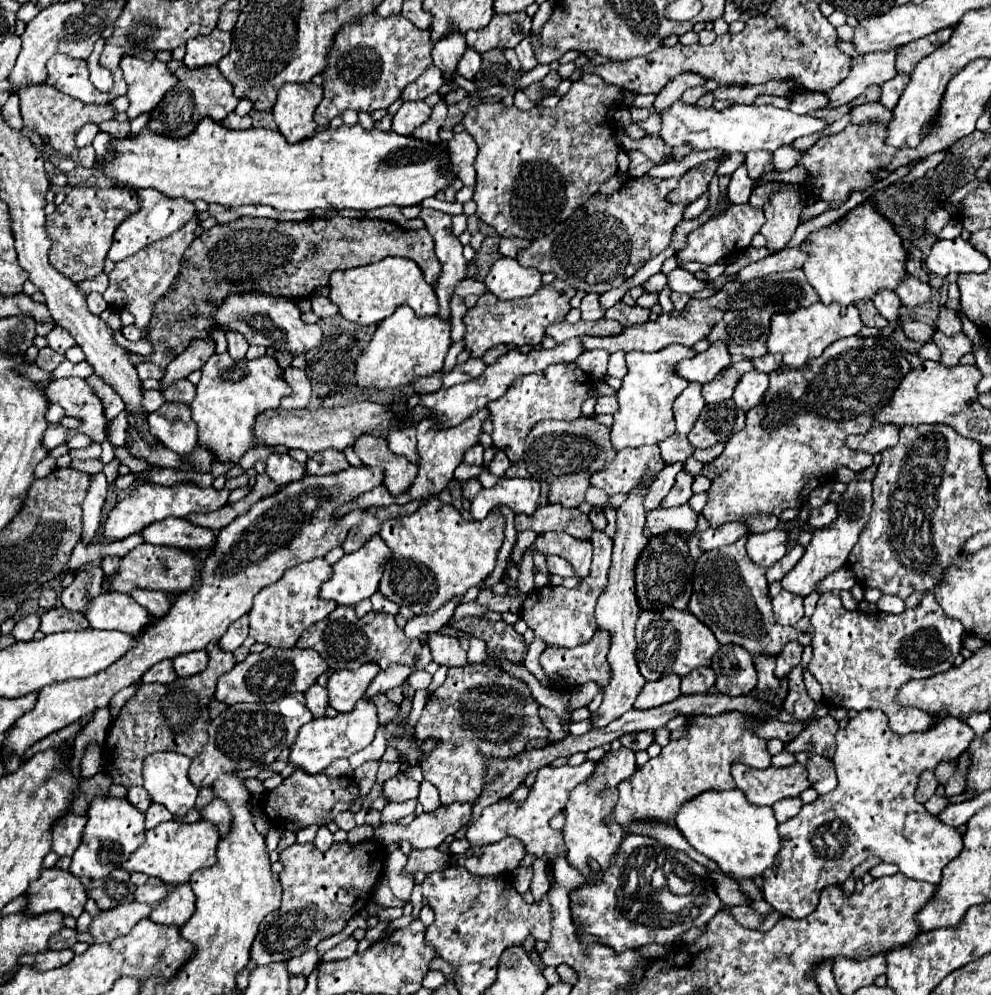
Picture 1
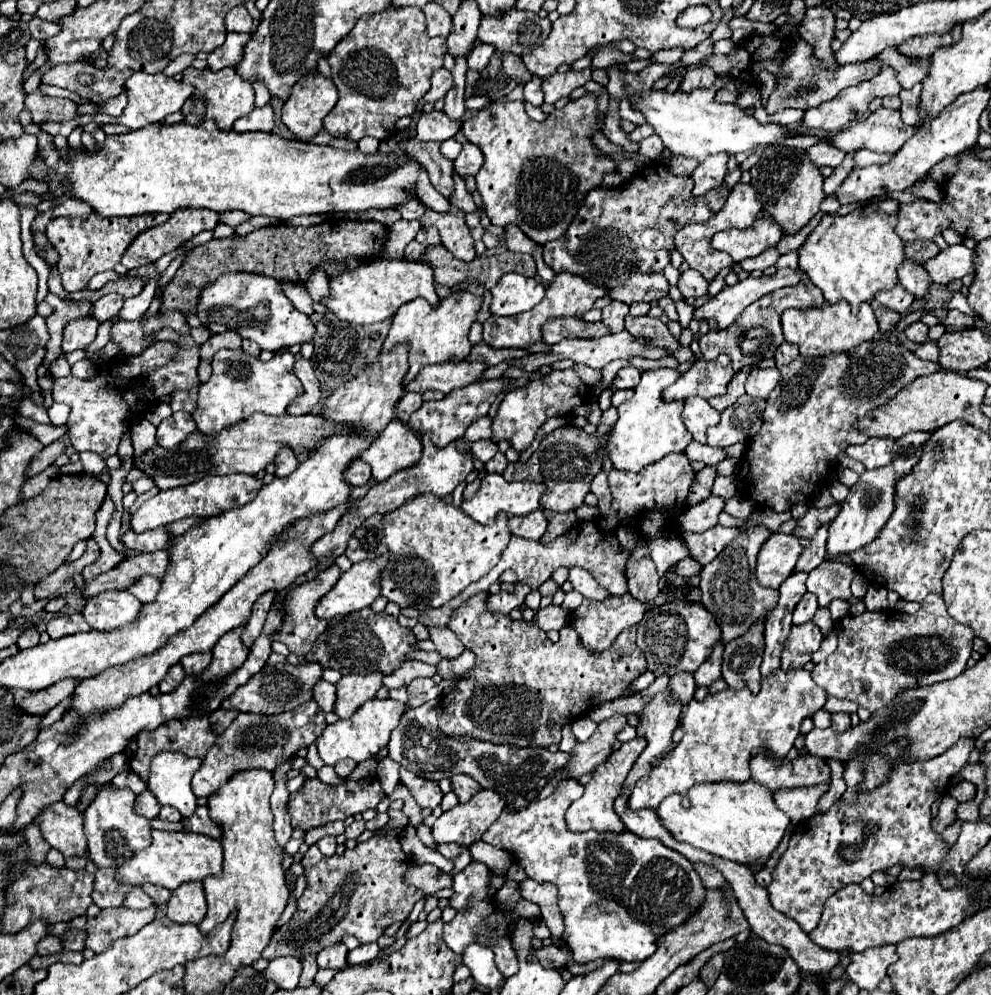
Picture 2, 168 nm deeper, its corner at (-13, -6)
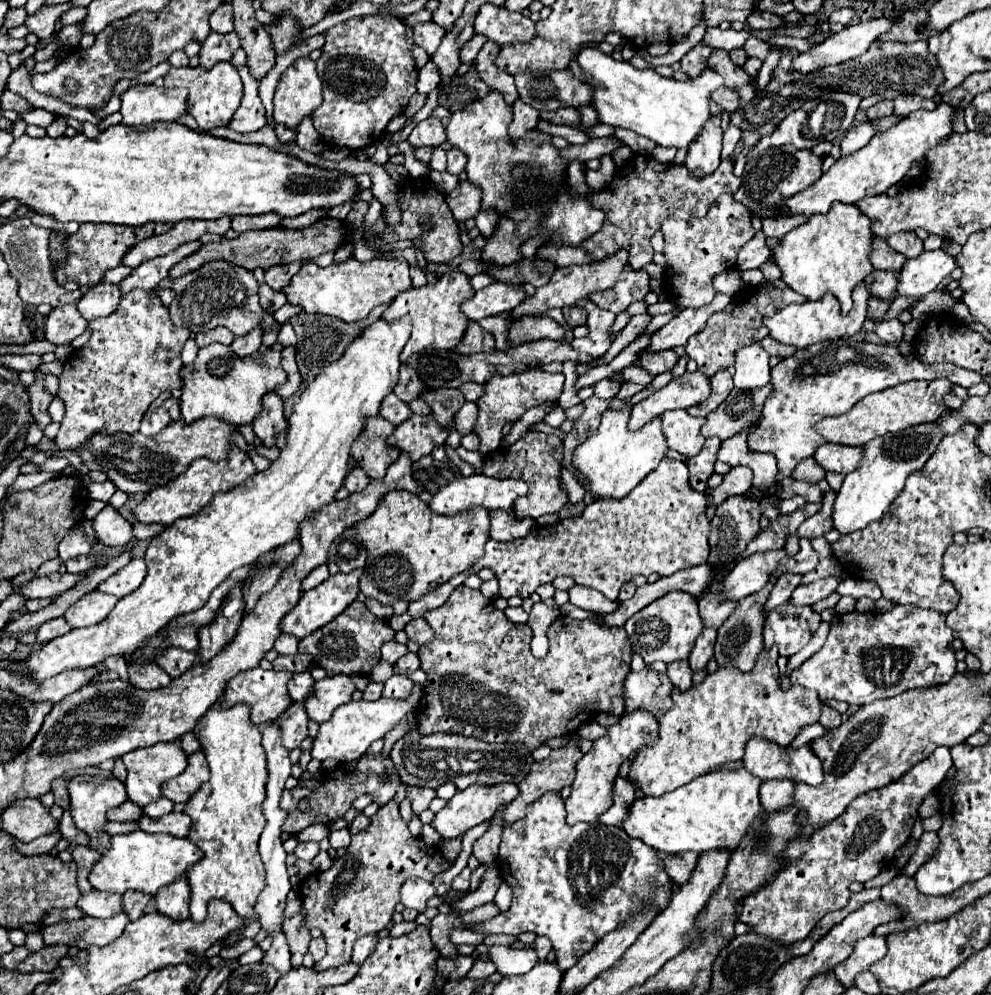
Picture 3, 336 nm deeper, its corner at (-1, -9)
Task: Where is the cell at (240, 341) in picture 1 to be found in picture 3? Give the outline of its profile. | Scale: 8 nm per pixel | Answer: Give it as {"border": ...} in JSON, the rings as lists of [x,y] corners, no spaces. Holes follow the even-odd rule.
{"border":[[[255,327],[253,331],[249,331],[249,335],[235,337],[235,341],[231,345],[233,353],[239,355],[239,357],[247,357],[247,355],[255,353],[259,349],[259,345],[261,345],[261,335],[263,335],[261,327]]]}

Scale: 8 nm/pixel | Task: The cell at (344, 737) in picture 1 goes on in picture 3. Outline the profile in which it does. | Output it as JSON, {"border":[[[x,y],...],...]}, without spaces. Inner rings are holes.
{"border":[[[415,683],[413,691],[409,693],[409,697],[405,699],[377,699],[377,701],[349,701],[341,707],[337,707],[331,715],[329,721],[321,723],[319,733],[313,741],[313,759],[335,759],[335,761],[357,761],[373,741],[381,739],[385,733],[389,733],[407,713],[411,713],[417,705],[419,699],[423,695],[423,687],[419,683]]]}

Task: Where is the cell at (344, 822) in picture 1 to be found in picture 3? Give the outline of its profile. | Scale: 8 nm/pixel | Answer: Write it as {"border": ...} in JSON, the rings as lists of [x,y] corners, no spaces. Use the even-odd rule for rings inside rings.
{"border":[[[347,829],[333,831],[333,833],[329,835],[329,843],[331,843],[331,847],[333,847],[333,849],[343,849],[343,847],[347,847],[347,845],[349,845],[349,841],[351,841],[351,835],[349,835],[349,831],[347,831]]]}

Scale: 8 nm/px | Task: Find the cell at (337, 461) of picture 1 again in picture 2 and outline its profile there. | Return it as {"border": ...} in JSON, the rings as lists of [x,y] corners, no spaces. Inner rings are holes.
{"border":[[[361,458],[353,460],[345,470],[345,482],[349,482],[351,486],[363,486],[369,478],[371,478],[371,468]]]}

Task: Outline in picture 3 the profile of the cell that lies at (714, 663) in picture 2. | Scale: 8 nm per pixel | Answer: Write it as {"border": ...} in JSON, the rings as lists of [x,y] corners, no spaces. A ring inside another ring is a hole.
{"border":[[[703,629],[701,635],[697,637],[695,641],[695,647],[689,655],[689,665],[693,671],[699,671],[699,669],[705,669],[707,661],[713,657],[713,645],[715,645],[715,635],[717,635],[717,629]]]}

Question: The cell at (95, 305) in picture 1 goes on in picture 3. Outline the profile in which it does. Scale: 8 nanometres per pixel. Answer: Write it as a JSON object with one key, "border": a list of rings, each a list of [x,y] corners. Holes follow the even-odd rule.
{"border":[[[101,281],[81,297],[77,309],[87,321],[91,321],[97,317],[107,317],[113,311],[117,311],[119,301],[121,301],[121,287]]]}

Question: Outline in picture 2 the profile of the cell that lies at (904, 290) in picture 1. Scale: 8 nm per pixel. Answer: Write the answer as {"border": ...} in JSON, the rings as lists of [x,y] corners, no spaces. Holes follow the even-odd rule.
{"border":[[[905,260],[899,266],[899,284],[919,300],[919,298],[925,298],[929,294],[931,280],[929,280],[929,274],[925,272],[923,266],[919,266],[911,260]]]}

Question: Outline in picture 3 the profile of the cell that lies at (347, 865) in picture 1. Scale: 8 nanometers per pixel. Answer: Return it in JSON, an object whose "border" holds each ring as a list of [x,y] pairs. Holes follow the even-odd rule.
{"border":[[[395,799],[381,805],[371,817],[371,825],[353,835],[347,853],[335,859],[331,869],[309,875],[301,883],[305,923],[309,929],[321,929],[327,941],[326,956],[315,963],[315,969],[349,963],[353,943],[359,937],[379,933],[391,923],[391,915],[399,903],[399,889],[407,879],[431,881],[449,865],[451,861],[443,857],[439,847],[431,847],[421,837],[413,837],[409,833]]]}

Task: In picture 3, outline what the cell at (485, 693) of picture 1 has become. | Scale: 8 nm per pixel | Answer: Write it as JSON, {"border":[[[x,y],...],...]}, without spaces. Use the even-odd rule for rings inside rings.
{"border":[[[465,585],[455,587],[445,605],[427,611],[423,617],[435,631],[435,639],[417,651],[421,669],[427,673],[423,697],[415,711],[417,731],[421,735],[445,731],[477,737],[487,743],[523,743],[531,749],[541,747],[547,739],[577,731],[597,713],[605,711],[617,717],[625,713],[623,679],[631,671],[631,647],[623,627],[605,627],[595,621],[577,621],[559,615],[547,629],[547,657],[535,659],[529,649],[531,627],[511,623],[489,599]]]}

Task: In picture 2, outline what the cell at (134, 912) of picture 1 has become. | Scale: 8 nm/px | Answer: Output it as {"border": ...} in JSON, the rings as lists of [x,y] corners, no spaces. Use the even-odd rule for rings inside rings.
{"border":[[[109,908],[101,910],[97,918],[89,918],[85,932],[87,932],[87,948],[93,952],[105,952],[115,940],[133,936],[143,926],[155,920],[157,908],[145,910],[131,910],[131,908]]]}

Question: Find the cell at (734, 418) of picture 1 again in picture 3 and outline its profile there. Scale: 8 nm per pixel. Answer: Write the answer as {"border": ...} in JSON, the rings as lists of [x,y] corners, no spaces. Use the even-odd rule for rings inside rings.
{"border":[[[767,383],[765,387],[753,391],[737,391],[733,389],[727,399],[705,417],[705,425],[701,427],[703,437],[719,437],[729,439],[749,427],[749,423],[761,417],[763,401],[771,395],[773,385]]]}

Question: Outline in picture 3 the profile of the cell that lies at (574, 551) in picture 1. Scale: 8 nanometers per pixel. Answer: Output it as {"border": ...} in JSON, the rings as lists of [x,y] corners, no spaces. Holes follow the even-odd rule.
{"border":[[[665,457],[659,463],[659,467],[653,469],[625,499],[595,499],[591,505],[583,509],[581,515],[573,519],[557,521],[551,527],[535,527],[523,539],[505,541],[505,543],[489,539],[489,543],[485,545],[485,555],[471,569],[452,577],[418,601],[411,602],[408,611],[411,617],[423,617],[425,611],[443,605],[455,587],[462,585],[469,575],[476,574],[483,567],[489,567],[499,579],[499,589],[503,599],[509,599],[513,595],[529,597],[539,585],[551,583],[557,575],[569,575],[575,579],[577,585],[597,589],[607,599],[617,599],[621,585],[635,575],[649,577],[651,573],[657,573],[665,577],[679,569],[707,563],[709,557],[707,537],[711,531],[711,523],[705,515],[705,501],[707,499],[703,493],[697,493],[693,491],[693,487],[689,487],[687,465],[683,461],[673,461]]]}

